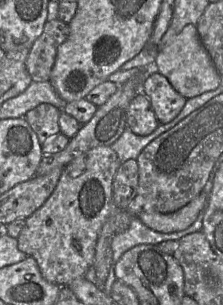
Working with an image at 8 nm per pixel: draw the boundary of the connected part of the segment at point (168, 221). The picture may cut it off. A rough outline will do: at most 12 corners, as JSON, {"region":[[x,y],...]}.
{"region":[[202,191],[168,214],[140,213],[150,229],[172,233],[187,229],[206,200]]}

